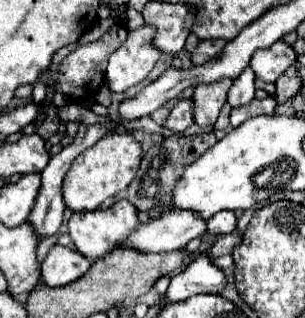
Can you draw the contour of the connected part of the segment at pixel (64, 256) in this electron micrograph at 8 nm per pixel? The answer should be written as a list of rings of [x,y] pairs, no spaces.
[[[55,245],[43,259],[43,283],[49,287],[63,287],[81,279],[91,263],[75,249]]]

